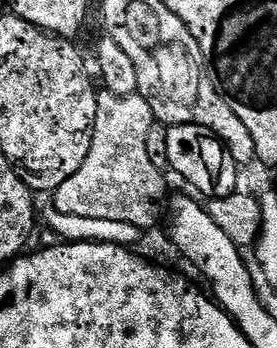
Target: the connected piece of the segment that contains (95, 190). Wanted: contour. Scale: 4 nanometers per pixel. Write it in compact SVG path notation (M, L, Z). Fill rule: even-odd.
M103 90L98 97L96 105L96 125L92 133L92 145L88 149L88 157L84 157L84 165L64 181L64 185L52 192L52 201L60 213L72 217L88 217L96 221L124 221L133 227L149 229L158 223L158 218L163 218L164 204L168 199L168 190L164 173L152 165L148 157L147 140L148 131L156 122L152 109L143 95L117 95Z

